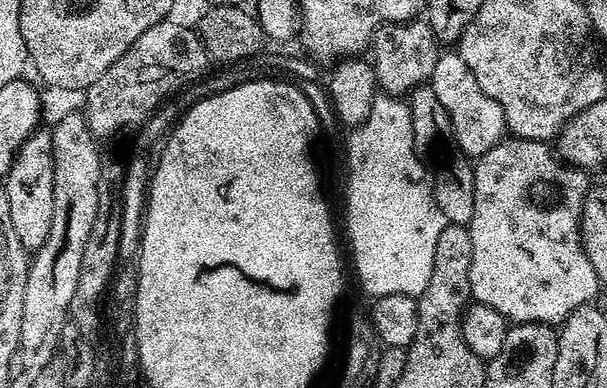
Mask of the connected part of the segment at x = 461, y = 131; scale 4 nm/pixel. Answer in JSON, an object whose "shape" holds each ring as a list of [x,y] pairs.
{"shape":[[[439,53],[436,68],[428,84],[436,100],[444,104],[450,117],[452,132],[456,136],[456,144],[460,144],[467,158],[477,160],[484,157],[488,152],[492,152],[492,148],[496,148],[496,144],[500,144],[507,137],[506,121],[500,104],[496,104],[496,100],[492,100],[492,96],[488,96],[484,88],[480,88],[480,84],[476,84],[476,76],[472,68],[464,64],[461,53]]]}

